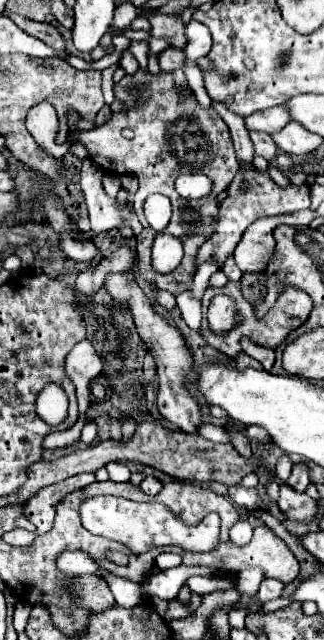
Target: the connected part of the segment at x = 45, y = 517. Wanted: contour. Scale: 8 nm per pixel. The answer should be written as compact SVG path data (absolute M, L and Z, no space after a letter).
M76 474L74 478L66 478L54 486L46 486L42 490L38 490L38 494L28 500L28 504L24 506L24 516L38 528L36 532L46 532L52 528L52 520L54 520L54 510L56 504L70 492L86 488L88 484L92 484L96 478L94 474Z

